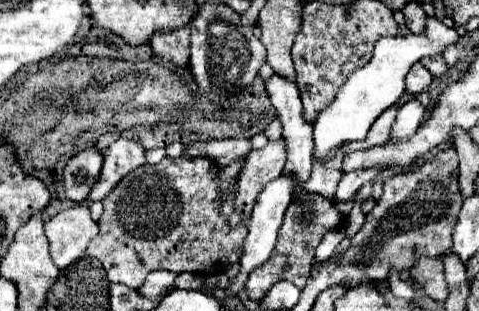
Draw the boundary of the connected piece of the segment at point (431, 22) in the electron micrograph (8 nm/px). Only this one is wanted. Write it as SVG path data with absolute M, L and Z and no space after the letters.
M434 16L426 18L426 28L422 34L406 34L394 38L380 38L374 44L374 54L370 62L354 70L348 80L338 88L334 100L316 116L314 122L314 158L328 158L334 148L340 148L352 140L364 140L374 120L390 106L398 104L406 94L404 78L410 68L424 56L442 54L448 44L458 42L458 32L444 26Z

